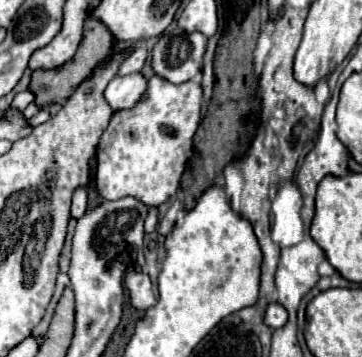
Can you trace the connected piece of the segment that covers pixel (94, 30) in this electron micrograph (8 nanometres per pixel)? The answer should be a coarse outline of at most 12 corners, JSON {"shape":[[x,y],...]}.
{"shape":[[85,20],[69,62],[35,70],[29,90],[39,106],[65,102],[115,54],[101,20]]}

